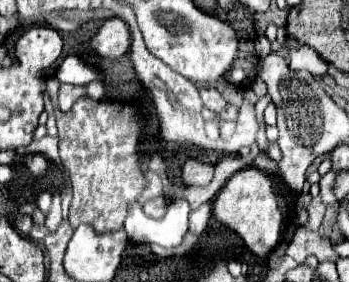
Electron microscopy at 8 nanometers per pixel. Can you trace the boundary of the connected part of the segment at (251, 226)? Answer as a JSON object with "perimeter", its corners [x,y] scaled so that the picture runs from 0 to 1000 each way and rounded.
{"perimeter":[[[705,592],[682,613],[670,613],[648,642],[648,656],[630,670],[619,706],[607,713],[607,762],[693,840],[705,876],[739,926],[762,926],[774,911],[779,883],[802,862],[808,755],[797,741],[785,684],[779,684],[779,649],[774,649],[768,621],[734,592]]]}

